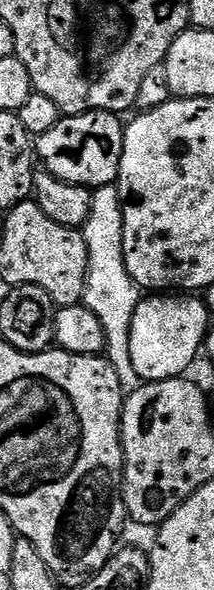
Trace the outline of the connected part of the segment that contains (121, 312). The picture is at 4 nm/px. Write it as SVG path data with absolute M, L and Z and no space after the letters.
M117 185L97 187L93 196L92 212L88 212L88 220L80 227L88 244L84 305L96 312L96 320L100 320L106 337L105 357L110 359L112 368L116 368L116 376L120 376L123 391L131 395L143 385L142 378L136 376L136 368L132 368L132 352L128 352L132 316L140 301L140 288L124 264L124 216Z

